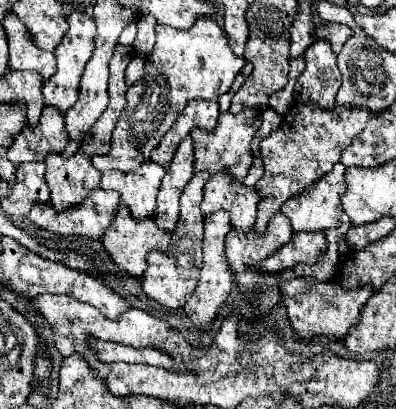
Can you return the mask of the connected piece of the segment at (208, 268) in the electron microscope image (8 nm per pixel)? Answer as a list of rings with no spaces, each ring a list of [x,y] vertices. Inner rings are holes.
[[[217,211],[217,215],[211,215],[205,219],[205,239],[203,239],[203,269],[201,269],[201,279],[195,289],[195,293],[187,299],[183,311],[191,319],[191,323],[197,329],[209,329],[211,323],[215,321],[219,309],[227,303],[227,297],[231,293],[233,279],[229,275],[229,267],[225,267],[225,237],[229,233],[229,215],[225,211]]]

